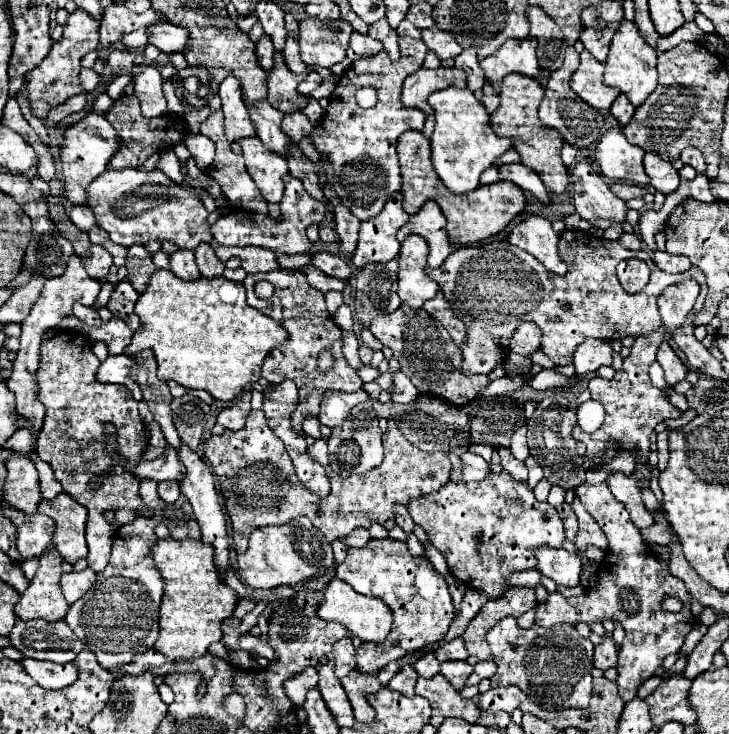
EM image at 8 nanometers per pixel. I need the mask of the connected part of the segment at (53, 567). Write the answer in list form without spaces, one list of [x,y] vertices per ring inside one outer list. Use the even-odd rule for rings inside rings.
[[[53,546],[41,554],[37,574],[15,606],[15,614],[21,620],[43,618],[47,622],[57,622],[65,618],[69,604],[61,592],[61,562],[63,560]]]

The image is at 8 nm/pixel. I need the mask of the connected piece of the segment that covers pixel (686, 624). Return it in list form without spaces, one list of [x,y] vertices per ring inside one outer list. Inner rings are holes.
[[[581,484],[575,494],[579,496],[581,504],[585,506],[585,510],[597,520],[597,524],[603,528],[607,540],[609,540],[609,552],[605,556],[605,560],[601,562],[599,566],[599,572],[597,572],[597,580],[599,584],[595,588],[587,588],[587,592],[583,596],[577,596],[577,598],[565,598],[563,594],[559,592],[553,592],[549,594],[547,602],[545,604],[539,604],[537,606],[537,616],[535,616],[535,624],[537,626],[545,626],[545,628],[551,628],[555,624],[578,624],[586,623],[587,625],[593,622],[603,622],[605,619],[617,620],[623,624],[625,628],[625,640],[621,644],[621,650],[619,650],[619,676],[617,676],[617,684],[619,684],[619,696],[629,702],[637,696],[637,688],[655,674],[655,670],[663,664],[665,656],[669,654],[677,654],[685,642],[685,636],[693,630],[695,626],[695,618],[691,614],[691,596],[683,584],[683,580],[675,578],[671,572],[669,572],[669,562],[667,560],[659,560],[651,554],[651,550],[647,548],[647,544],[643,542],[641,534],[637,534],[637,528],[635,524],[629,520],[629,512],[625,512],[625,506],[623,504],[617,504],[617,500],[613,500],[613,494],[609,492],[609,488],[605,488],[605,484]],[[665,596],[675,596],[683,602],[683,610],[681,612],[665,612],[661,610],[661,600]]]

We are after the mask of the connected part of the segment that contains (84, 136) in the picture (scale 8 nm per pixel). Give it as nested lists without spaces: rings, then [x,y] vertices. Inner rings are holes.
[[[91,110],[83,120],[69,126],[65,132],[65,140],[61,144],[61,162],[63,162],[63,178],[65,178],[65,192],[63,196],[73,204],[85,204],[87,186],[107,170],[109,160],[121,150],[121,140],[117,132],[105,120],[105,112]]]

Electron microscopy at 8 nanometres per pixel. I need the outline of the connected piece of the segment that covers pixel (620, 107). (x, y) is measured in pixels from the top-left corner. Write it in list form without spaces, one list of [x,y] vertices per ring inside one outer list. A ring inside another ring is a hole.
[[[619,94],[617,100],[613,102],[611,106],[611,114],[621,122],[621,124],[627,124],[631,118],[633,118],[633,112],[635,112],[635,106],[629,102],[629,98],[625,94]]]

